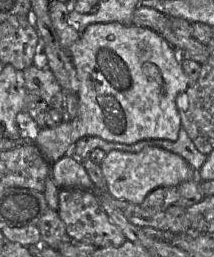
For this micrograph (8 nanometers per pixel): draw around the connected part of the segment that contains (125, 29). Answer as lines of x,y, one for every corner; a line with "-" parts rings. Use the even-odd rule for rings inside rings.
93,23
87,26
78,41
69,48
68,53
79,80
78,114
74,119
62,121
57,126
45,126
29,133
29,140
38,147
50,165
68,154
75,142
85,136
95,136
121,144
153,139
178,139
182,125
177,98
186,93
189,79
176,50
161,35
150,28
134,24

